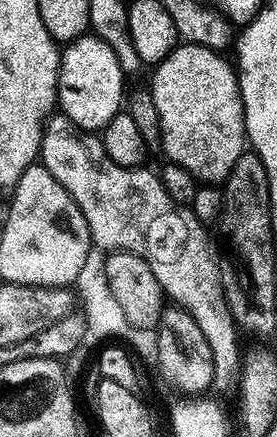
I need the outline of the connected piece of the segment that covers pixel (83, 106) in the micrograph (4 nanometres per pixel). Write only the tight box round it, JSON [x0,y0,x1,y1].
[58,33,125,133]

